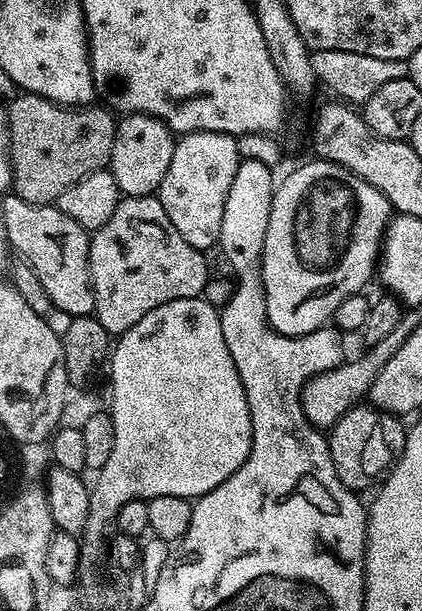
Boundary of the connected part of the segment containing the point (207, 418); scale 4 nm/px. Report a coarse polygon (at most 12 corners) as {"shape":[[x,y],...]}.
{"shape":[[219,308],[152,309],[113,344],[112,453],[83,560],[133,499],[188,500],[250,455]]}

